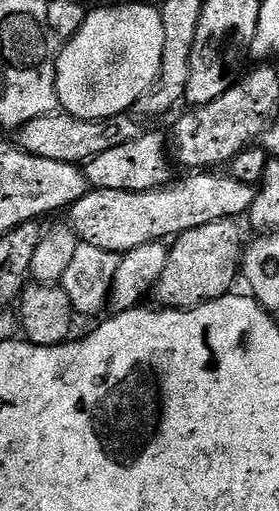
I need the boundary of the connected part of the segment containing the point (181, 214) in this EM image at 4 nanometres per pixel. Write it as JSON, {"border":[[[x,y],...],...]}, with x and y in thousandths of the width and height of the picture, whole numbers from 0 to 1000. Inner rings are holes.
{"border":[[[710,329],[642,356],[624,352],[548,372],[323,368],[294,389],[247,405],[247,440],[297,476],[326,474],[308,477],[434,501],[509,477],[606,468],[667,450],[717,446],[717,438],[760,438],[760,431],[878,421],[910,395],[914,366],[835,339],[781,339],[796,337],[767,329]]]}

